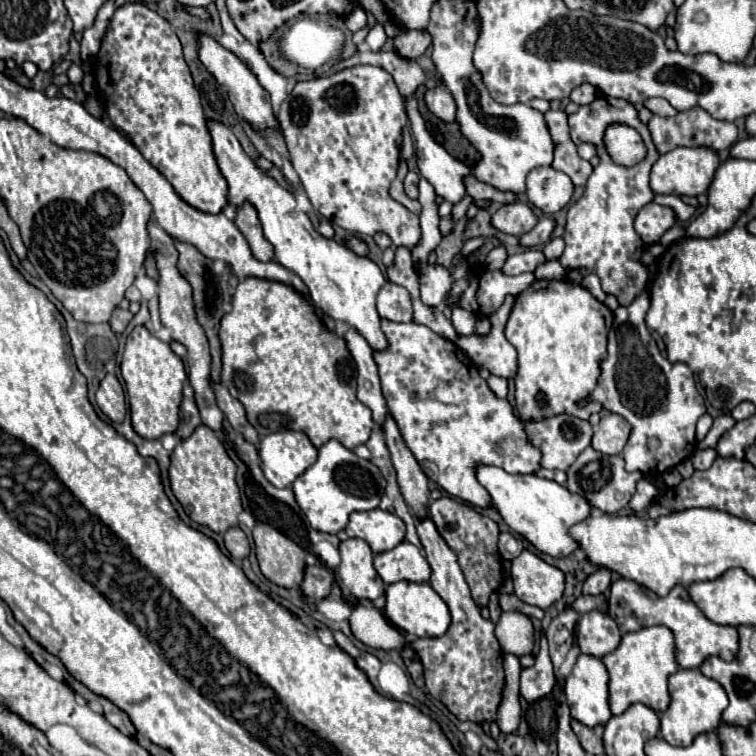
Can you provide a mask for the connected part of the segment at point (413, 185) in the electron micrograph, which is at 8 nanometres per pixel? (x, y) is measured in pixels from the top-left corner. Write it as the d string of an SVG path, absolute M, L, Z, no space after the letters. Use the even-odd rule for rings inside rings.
M409 172L407 176L405 176L405 194L409 196L409 198L417 198L417 182L419 182L419 176L415 174L415 172Z

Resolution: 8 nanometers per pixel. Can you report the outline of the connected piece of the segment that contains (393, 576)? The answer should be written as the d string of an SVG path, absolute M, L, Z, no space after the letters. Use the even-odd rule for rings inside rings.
M403 540L389 552L377 554L373 564L385 584L393 584L399 580L421 584L429 582L431 578L431 566L427 564L425 556L421 556L419 548L407 540Z

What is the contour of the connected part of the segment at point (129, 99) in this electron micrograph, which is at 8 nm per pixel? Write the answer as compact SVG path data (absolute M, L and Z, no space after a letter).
M141 2L119 6L101 40L93 68L111 126L129 136L187 204L209 214L221 212L227 204L227 180L215 164L201 96L171 24Z

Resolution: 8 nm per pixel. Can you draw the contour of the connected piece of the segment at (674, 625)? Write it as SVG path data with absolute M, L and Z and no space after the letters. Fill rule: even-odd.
M621 578L611 584L611 596L609 596L609 616L619 624L619 630L623 634L637 632L645 626L667 626L675 634L677 644L677 664L679 668L697 668L701 662L709 656L719 656L723 660L733 660L739 644L737 644L737 628L735 626L721 626L701 612L701 608L691 600L689 590L685 586L675 586L665 598L651 594L641 584Z

